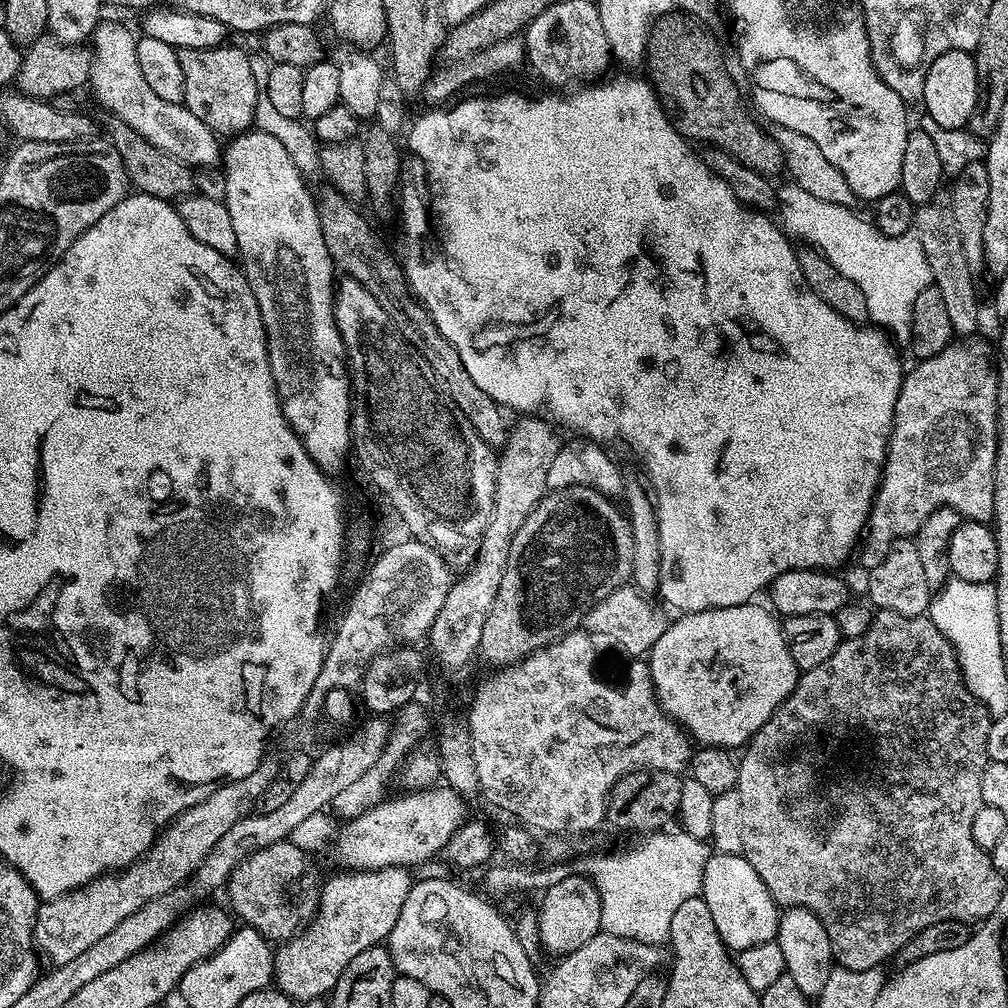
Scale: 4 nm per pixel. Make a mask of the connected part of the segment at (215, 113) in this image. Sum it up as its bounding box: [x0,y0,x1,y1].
[179,47,262,138]

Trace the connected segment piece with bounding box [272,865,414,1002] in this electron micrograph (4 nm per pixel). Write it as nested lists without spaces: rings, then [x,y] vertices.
[[[398,865],[386,866],[384,869],[374,869],[372,871],[355,871],[355,870],[340,870],[337,876],[332,876],[322,884],[322,891],[320,893],[320,906],[318,915],[301,931],[299,934],[292,937],[290,940],[285,940],[275,949],[272,958],[272,974],[274,977],[275,987],[279,988],[287,996],[291,996],[293,1001],[307,1002],[310,1000],[319,1000],[327,997],[332,992],[335,984],[342,976],[342,972],[346,970],[346,966],[350,965],[358,954],[370,947],[379,945],[381,942],[387,941],[390,930],[394,930],[394,922],[398,922],[398,914],[402,914],[402,906],[406,903],[406,894],[410,894],[414,883],[414,876],[407,867],[400,867]]]

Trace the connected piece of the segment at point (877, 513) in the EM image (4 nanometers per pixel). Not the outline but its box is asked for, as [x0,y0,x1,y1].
[858,338,998,570]

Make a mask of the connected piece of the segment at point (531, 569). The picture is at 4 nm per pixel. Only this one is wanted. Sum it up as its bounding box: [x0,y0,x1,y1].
[478,486,634,669]

